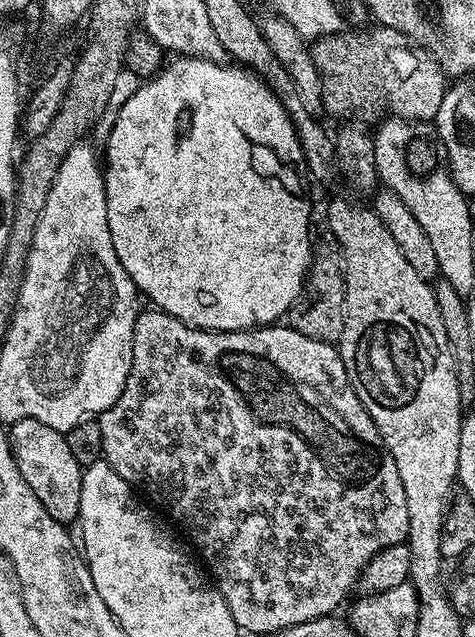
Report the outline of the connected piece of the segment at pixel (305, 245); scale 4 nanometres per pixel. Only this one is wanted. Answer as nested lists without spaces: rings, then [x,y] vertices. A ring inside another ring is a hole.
[[[181,56],[172,61],[172,64],[171,61],[164,63],[156,75],[140,83],[137,94],[133,94],[133,98],[129,98],[129,102],[125,102],[125,106],[121,106],[121,110],[115,115],[113,130],[105,141],[107,160],[105,156],[103,185],[113,250],[117,250],[117,258],[136,289],[146,299],[148,296],[158,311],[168,312],[170,316],[175,316],[190,328],[203,328],[207,332],[246,332],[271,326],[274,320],[279,320],[282,316],[284,319],[290,313],[291,307],[299,301],[299,296],[303,293],[303,285],[307,282],[307,269],[311,266],[313,255],[313,236],[263,236],[263,240],[259,240],[255,232],[239,232],[239,228],[231,228],[231,224],[223,220],[223,204],[215,204],[215,200],[223,200],[223,196],[215,196],[215,180],[219,180],[215,172],[223,172],[223,168],[215,168],[211,160],[215,160],[219,152],[227,152],[227,148],[255,148],[255,152],[267,152],[267,156],[271,156],[271,140],[275,140],[275,136],[283,136],[283,140],[299,140],[299,136],[295,133],[295,126],[275,91],[246,67],[232,66],[230,63],[214,64],[211,60],[202,60],[196,56]],[[239,136],[247,136],[251,144],[223,144],[223,140],[239,140]]]

